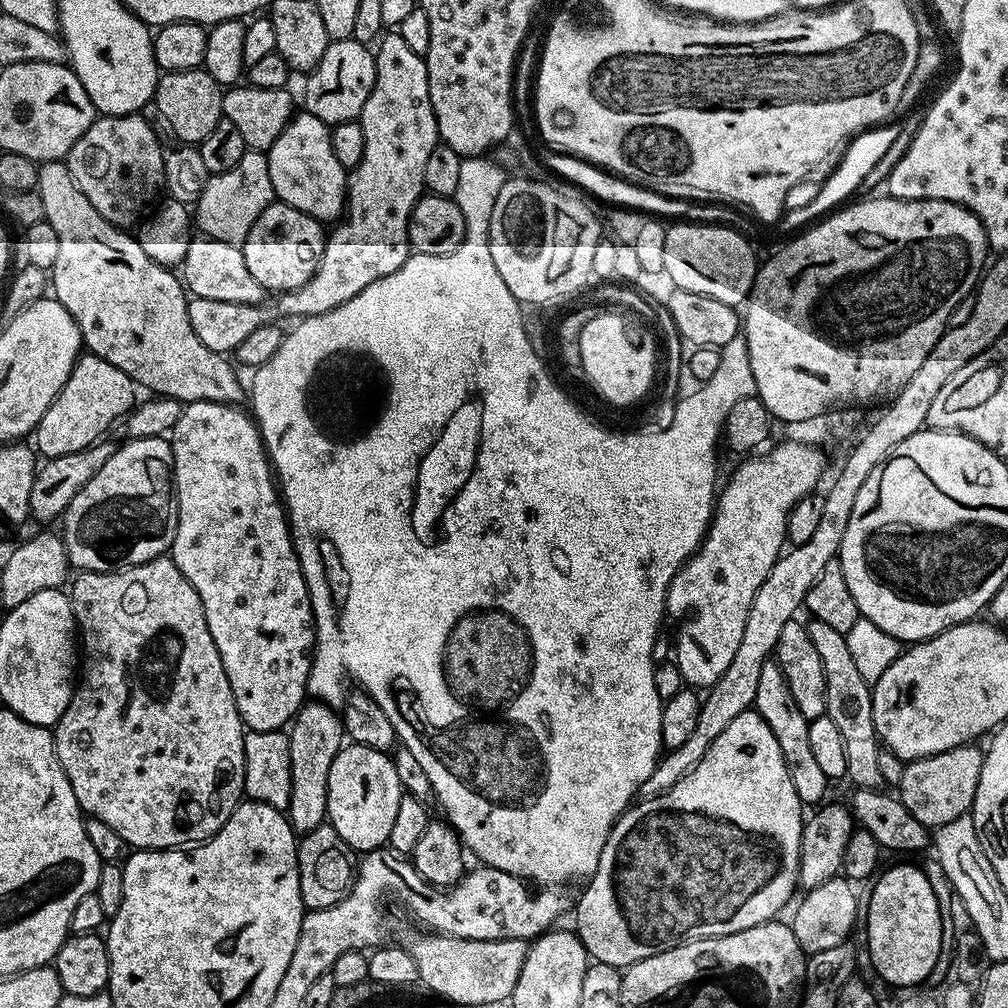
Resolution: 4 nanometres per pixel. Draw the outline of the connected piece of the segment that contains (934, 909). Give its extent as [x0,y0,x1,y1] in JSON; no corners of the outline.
[867,864,946,988]

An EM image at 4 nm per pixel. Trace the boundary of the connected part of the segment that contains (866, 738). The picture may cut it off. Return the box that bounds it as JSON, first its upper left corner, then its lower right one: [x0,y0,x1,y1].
[807,619,885,788]

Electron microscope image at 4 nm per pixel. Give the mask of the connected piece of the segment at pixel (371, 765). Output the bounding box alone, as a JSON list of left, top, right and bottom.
[327,742,401,852]

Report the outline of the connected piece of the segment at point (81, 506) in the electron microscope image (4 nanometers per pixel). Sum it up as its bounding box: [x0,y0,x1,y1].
[62,436,178,572]

